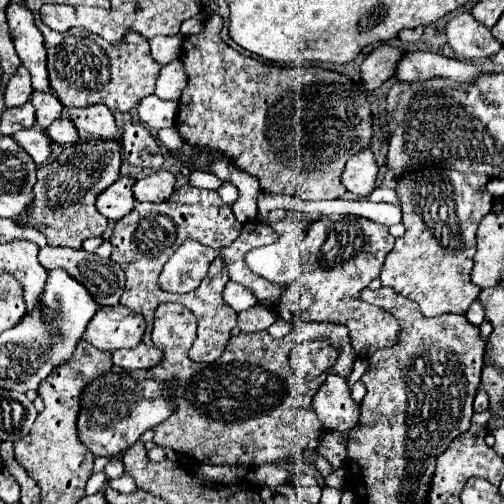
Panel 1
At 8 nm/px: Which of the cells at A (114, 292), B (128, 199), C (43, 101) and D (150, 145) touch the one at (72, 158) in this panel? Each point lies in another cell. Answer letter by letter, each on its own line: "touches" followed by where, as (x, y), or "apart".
A: touches (64, 246)
B: touches (99, 196)
C: apart
D: touches (122, 149)

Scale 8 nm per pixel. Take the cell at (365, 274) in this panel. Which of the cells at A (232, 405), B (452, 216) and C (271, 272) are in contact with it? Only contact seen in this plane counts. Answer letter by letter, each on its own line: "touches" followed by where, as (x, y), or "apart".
A: touches (348, 333)
B: touches (385, 258)
C: touches (300, 255)

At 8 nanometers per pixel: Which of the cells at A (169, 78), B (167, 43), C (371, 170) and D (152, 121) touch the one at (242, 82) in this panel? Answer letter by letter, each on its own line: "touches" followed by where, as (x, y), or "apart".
A: touches (186, 76)
B: touches (181, 46)
C: touches (345, 166)
D: touches (176, 113)

